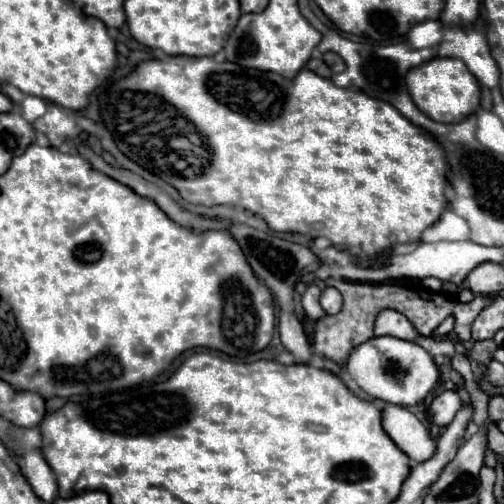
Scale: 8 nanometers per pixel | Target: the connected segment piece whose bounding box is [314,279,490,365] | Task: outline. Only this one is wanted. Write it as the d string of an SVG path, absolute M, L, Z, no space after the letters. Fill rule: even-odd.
M326 279L326 285L332 285L342 293L344 307L340 309L340 313L324 317L316 323L314 353L320 355L320 357L330 359L334 363L340 363L340 365L344 365L348 361L348 355L352 353L352 349L356 349L360 343L372 339L372 335L374 335L374 317L382 309L398 309L400 313L404 313L408 317L408 321L416 327L416 331L420 331L424 335L432 335L432 331L448 315L454 315L456 317L456 327L454 327L456 337L460 341L468 341L472 321L490 303L488 297L480 297L480 295L474 297L474 301L470 301L470 303L452 301L452 299L444 297L442 293L440 295L438 293L432 293L432 295L426 293L422 297L422 293L406 289L402 285L394 285L394 283L356 283L356 281L346 281L346 279ZM418 313L420 313L420 323L418 323Z

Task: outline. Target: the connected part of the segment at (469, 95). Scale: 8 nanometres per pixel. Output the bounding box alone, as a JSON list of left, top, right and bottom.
[408,59,480,123]

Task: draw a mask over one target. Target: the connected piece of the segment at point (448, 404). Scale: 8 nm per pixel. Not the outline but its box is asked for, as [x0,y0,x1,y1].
[428,391,462,427]

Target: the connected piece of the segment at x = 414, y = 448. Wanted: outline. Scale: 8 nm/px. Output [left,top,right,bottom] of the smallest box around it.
[382,405,436,463]

